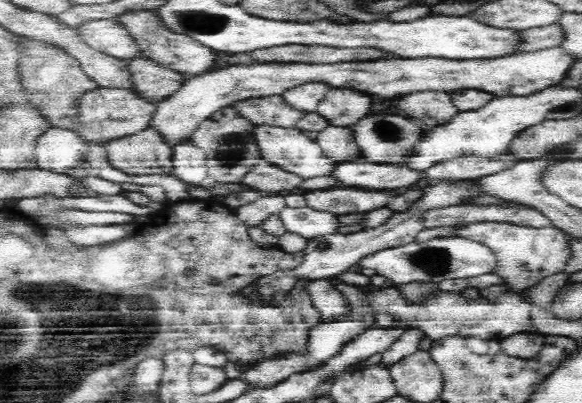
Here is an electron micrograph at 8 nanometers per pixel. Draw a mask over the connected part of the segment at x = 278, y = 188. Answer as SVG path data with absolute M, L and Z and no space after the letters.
M261 158L250 167L249 172L242 178L242 183L250 186L251 189L260 192L283 192L299 187L303 177L294 172L283 170L276 163Z

